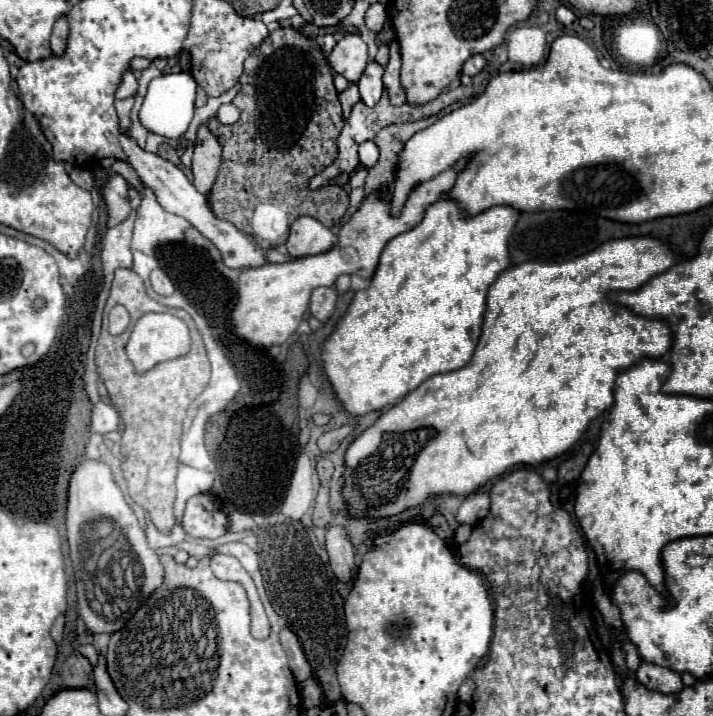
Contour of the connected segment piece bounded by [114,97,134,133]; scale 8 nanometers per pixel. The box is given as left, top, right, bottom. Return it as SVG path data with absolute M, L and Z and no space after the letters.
M128 97L128 99L120 99L116 101L116 113L118 113L118 119L120 119L120 131L126 133L130 129L130 107L134 103L134 97Z

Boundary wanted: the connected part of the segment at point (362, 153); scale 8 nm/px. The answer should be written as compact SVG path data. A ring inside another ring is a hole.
M366 141L358 147L358 159L366 169L370 169L378 161L378 147L374 145L374 141Z

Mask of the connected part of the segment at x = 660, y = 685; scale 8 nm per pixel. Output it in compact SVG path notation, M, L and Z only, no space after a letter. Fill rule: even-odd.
M642 661L638 671L636 671L636 679L656 691L662 693L676 693L680 691L682 685L682 677L678 671L672 671L670 667L662 667L662 665L654 665L648 661Z

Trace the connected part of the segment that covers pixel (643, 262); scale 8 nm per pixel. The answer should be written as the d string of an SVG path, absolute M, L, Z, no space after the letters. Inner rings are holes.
M628 237L628 239L612 239L602 243L600 247L596 247L594 251L580 255L572 261L564 261L564 263L536 263L536 261L526 261L522 265L514 265L508 267L506 271L502 271L498 275L498 279L490 285L488 291L488 299L486 299L486 313L484 313L484 325L482 325L482 335L480 341L474 349L472 361L452 373L444 373L444 375L434 375L428 381L424 381L420 387L416 387L412 393L408 393L398 405L390 407L386 413L382 413L378 417L378 421L374 421L364 433L360 433L348 447L344 453L344 485L342 485L342 497L346 501L346 513L350 519L388 519L394 515L400 515L402 511L408 511L412 507L418 507L422 503L426 503L432 497L442 497L442 495L470 495L476 493L476 489L480 489L482 485L486 485L490 479L496 479L501 475L510 471L516 466L538 467L546 461L552 461L560 455L564 455L566 451L570 451L570 447L580 439L580 435L586 431L588 423L592 419L596 419L600 413L604 413L614 397L612 397L612 387L616 377L626 371L628 367L632 367L634 363L642 361L642 359L658 359L664 357L670 347L672 347L672 333L668 329L668 325L664 321L658 319L646 319L640 315L630 313L630 309L620 307L620 305L612 305L612 301L608 299L608 293L612 291L636 291L638 287L642 287L650 277L664 273L670 265L674 265L678 261L678 257L674 255L674 247L668 247L656 239L650 237Z

